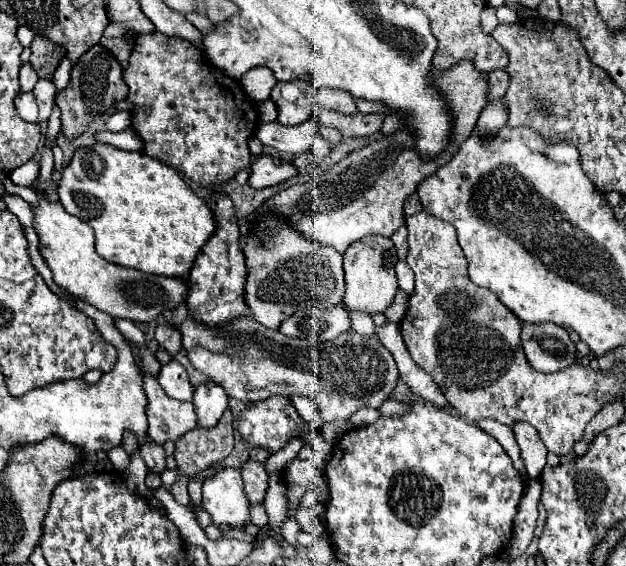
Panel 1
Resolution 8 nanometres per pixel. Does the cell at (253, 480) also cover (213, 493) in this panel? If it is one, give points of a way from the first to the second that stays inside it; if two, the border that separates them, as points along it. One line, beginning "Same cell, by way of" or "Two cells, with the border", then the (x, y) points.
Two cells, with the border (241, 469), (244, 494), (246, 495), (246, 498), (248, 499), (248, 502), (251, 505)

